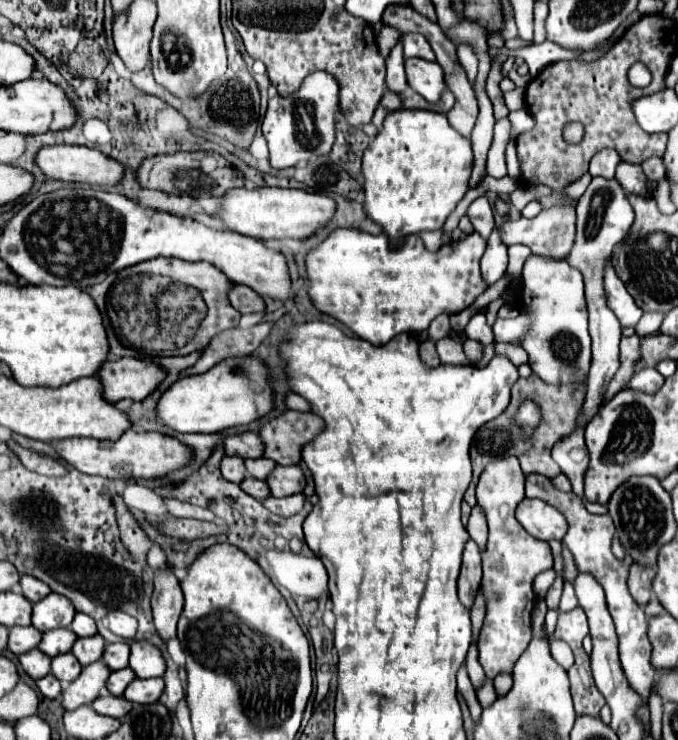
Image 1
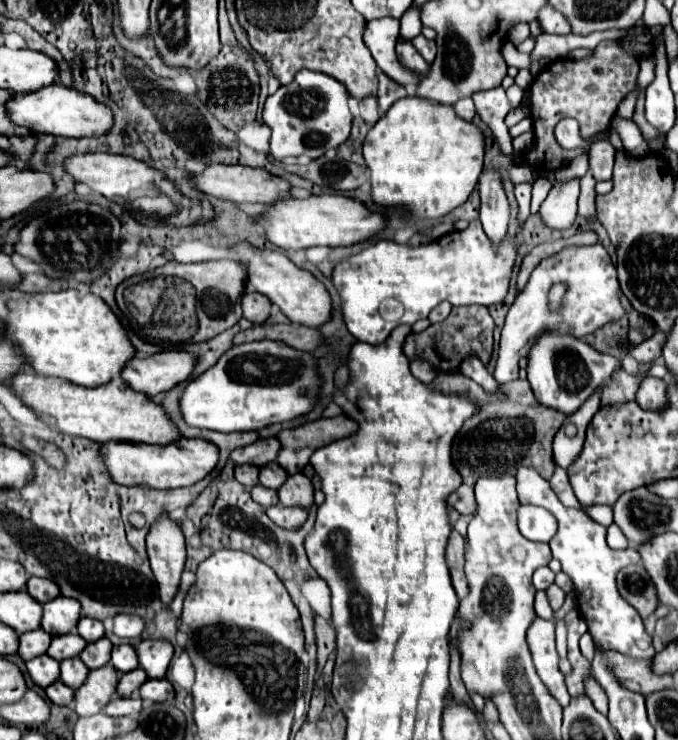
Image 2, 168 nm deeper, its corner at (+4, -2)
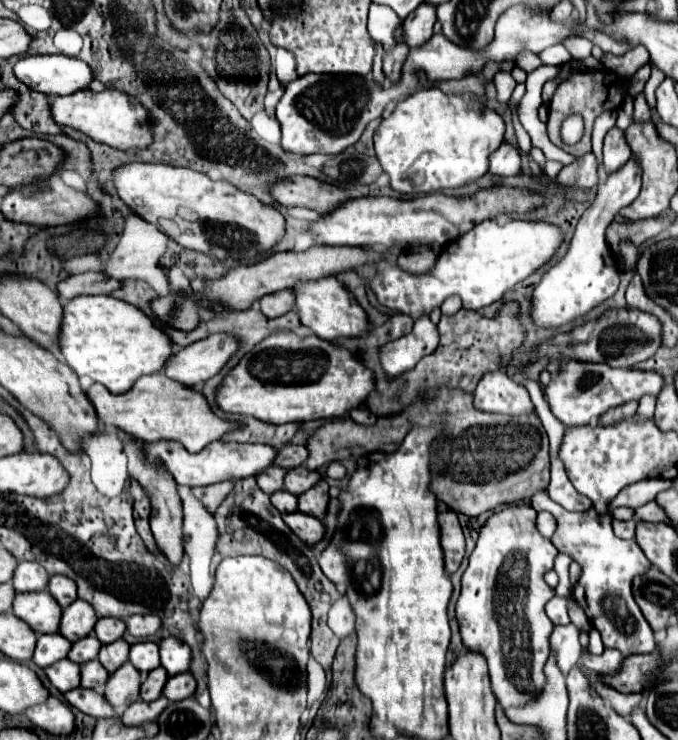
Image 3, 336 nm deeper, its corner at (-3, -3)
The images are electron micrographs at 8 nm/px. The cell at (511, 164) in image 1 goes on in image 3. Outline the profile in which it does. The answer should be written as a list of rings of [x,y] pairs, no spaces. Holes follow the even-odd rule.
[[[497,73],[494,76],[493,82],[494,85],[496,85],[496,99],[498,99],[500,103],[506,103],[516,87],[516,81],[512,79],[510,73]]]

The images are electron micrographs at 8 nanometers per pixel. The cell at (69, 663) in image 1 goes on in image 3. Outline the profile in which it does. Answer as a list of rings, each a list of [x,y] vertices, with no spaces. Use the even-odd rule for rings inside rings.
[[[98,659],[80,665],[80,685],[86,689],[96,689],[98,685],[104,685],[106,677],[108,677],[108,671],[100,665]]]

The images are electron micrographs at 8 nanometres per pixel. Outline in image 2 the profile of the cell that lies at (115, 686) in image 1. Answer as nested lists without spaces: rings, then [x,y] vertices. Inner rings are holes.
[[[137,668],[137,670],[123,674],[117,684],[117,696],[131,698],[133,692],[137,692],[145,680],[147,680],[147,672],[143,672],[143,668]]]

